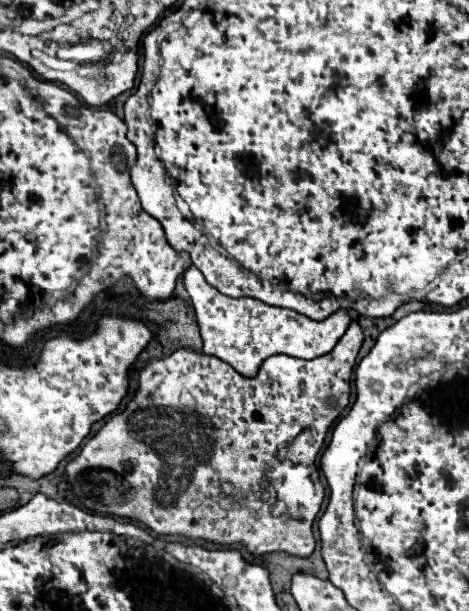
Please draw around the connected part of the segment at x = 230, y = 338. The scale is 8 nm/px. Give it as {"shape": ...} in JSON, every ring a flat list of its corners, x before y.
{"shape":[[190,266,184,272,184,286,196,310,196,320,204,340,202,350,228,362,232,368,248,378,256,376,260,364,272,354,288,354,304,360,328,354,350,324,350,316,346,310,338,310,326,320,318,322,294,310,262,304,262,300,228,298,220,294,214,286,210,286,196,266]]}

